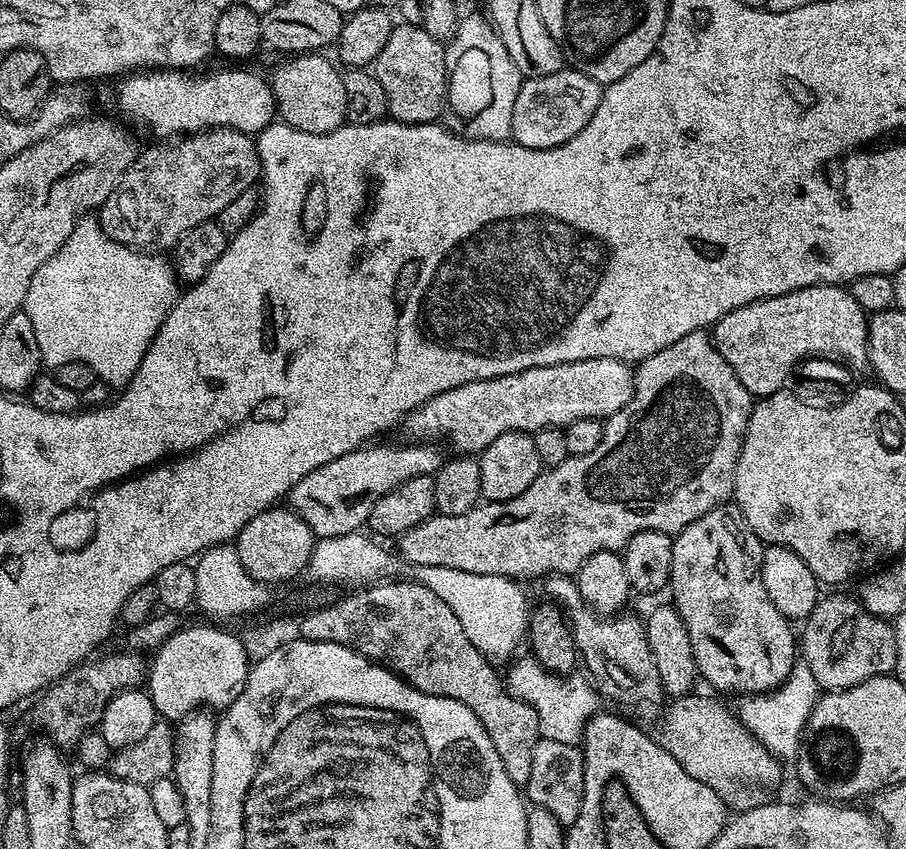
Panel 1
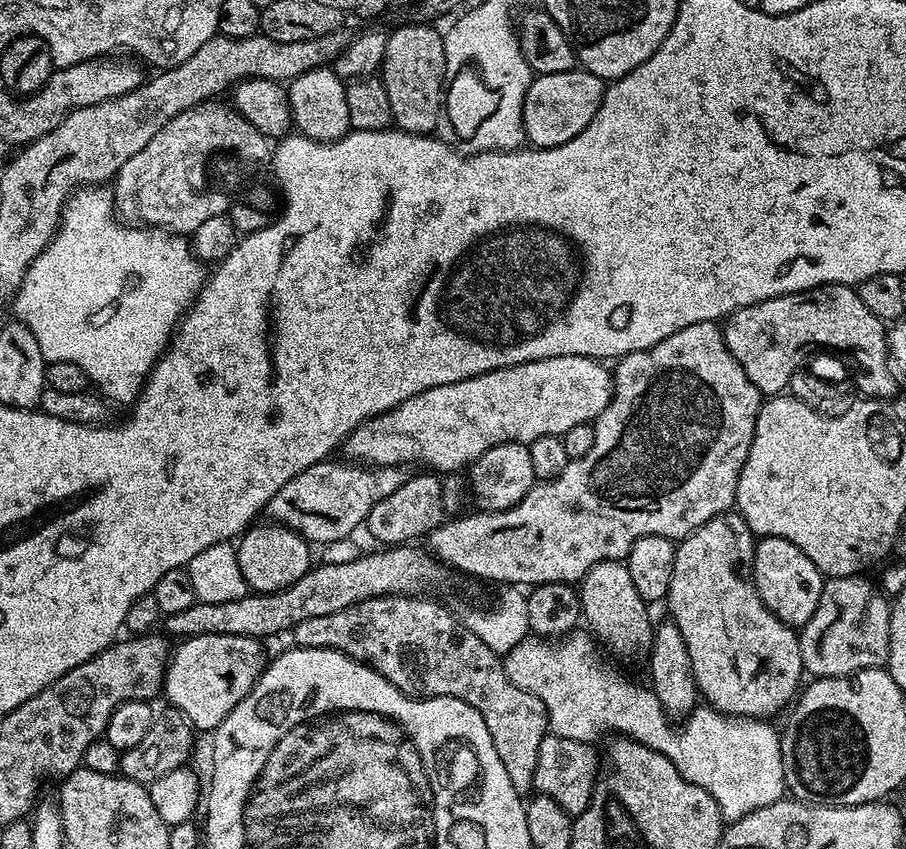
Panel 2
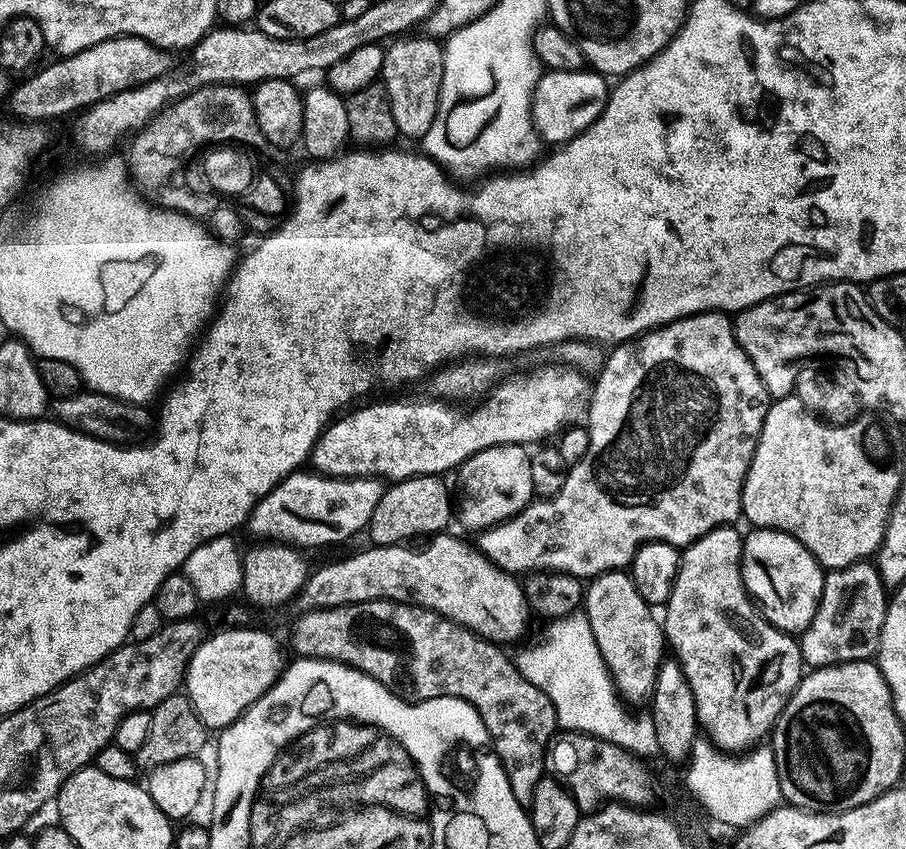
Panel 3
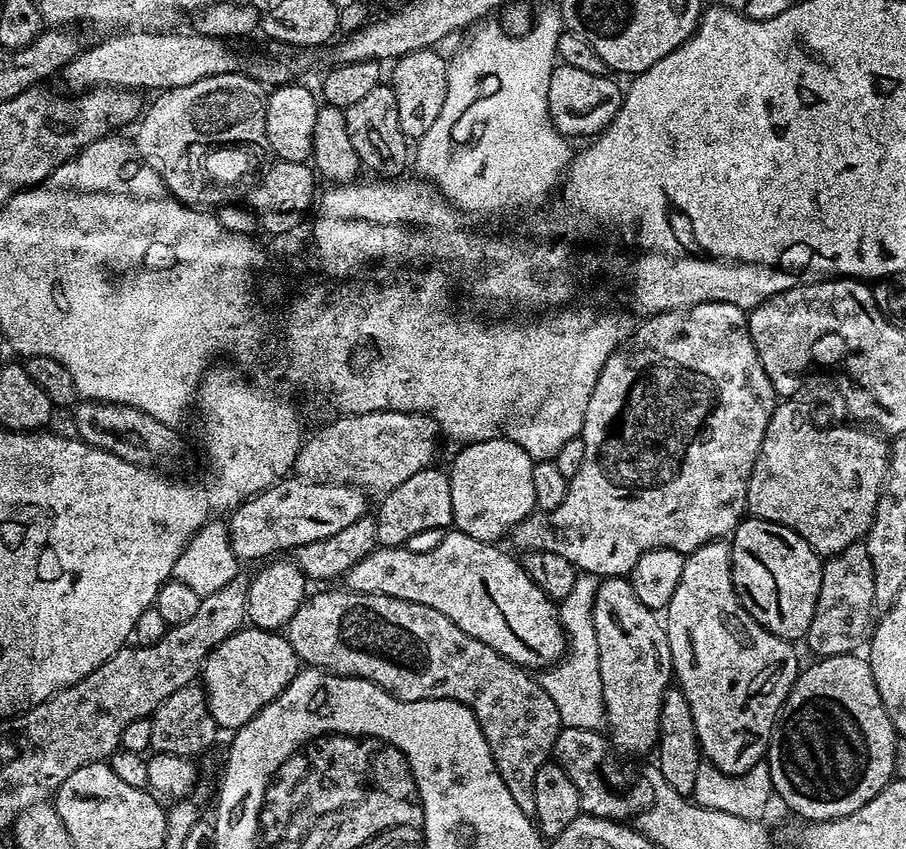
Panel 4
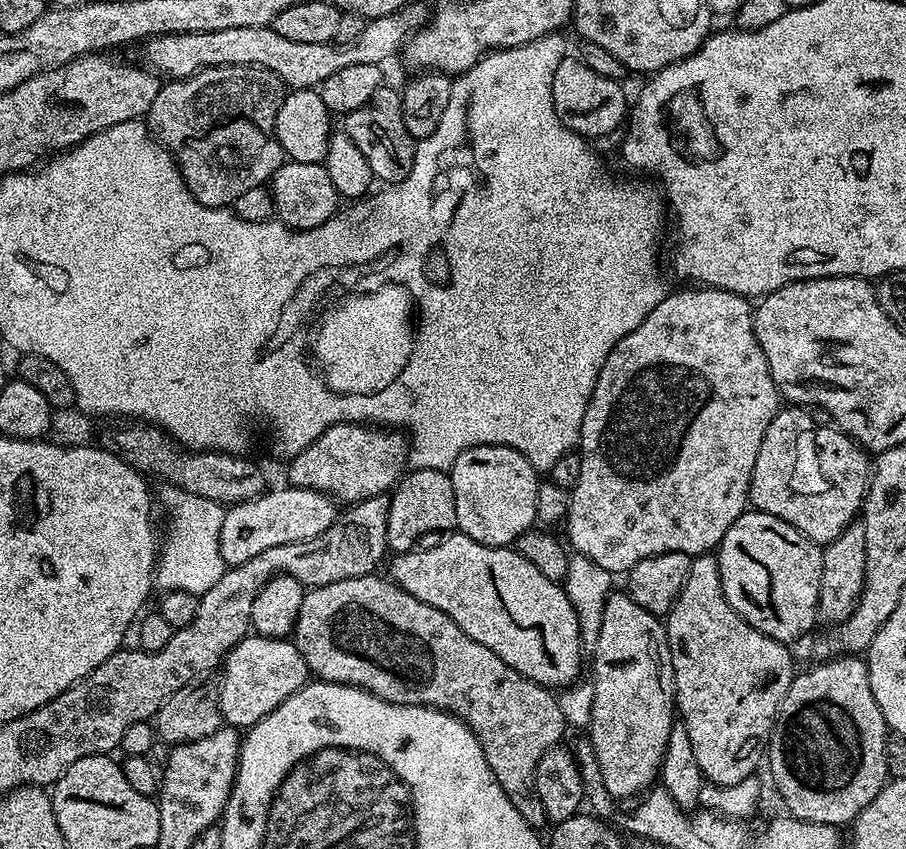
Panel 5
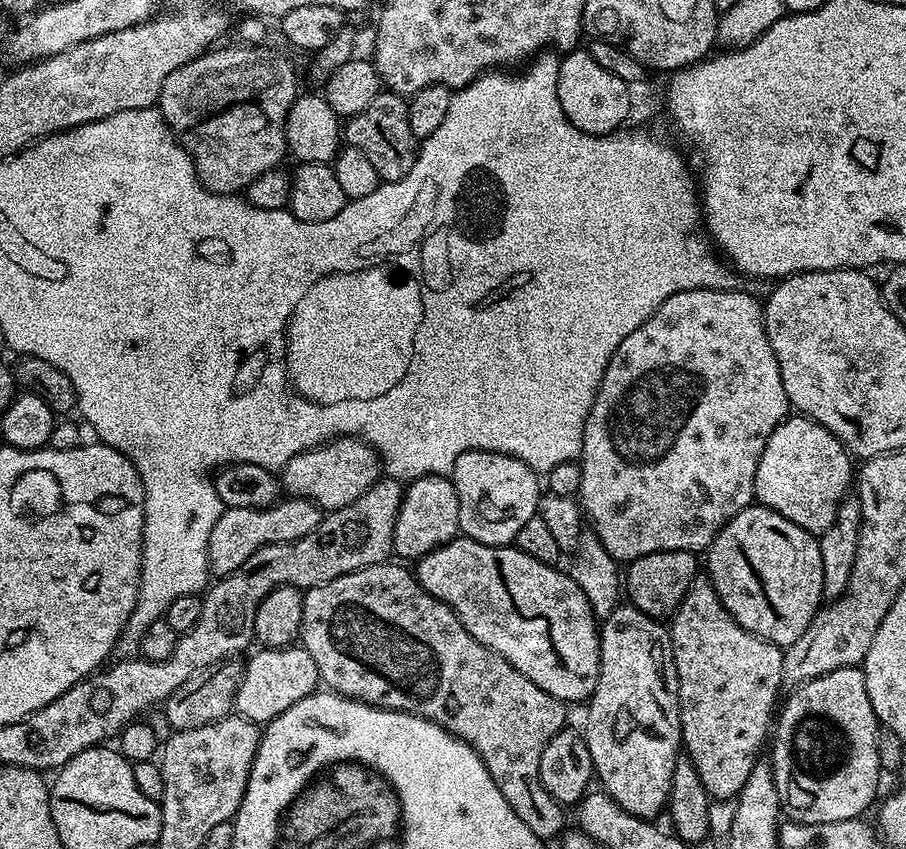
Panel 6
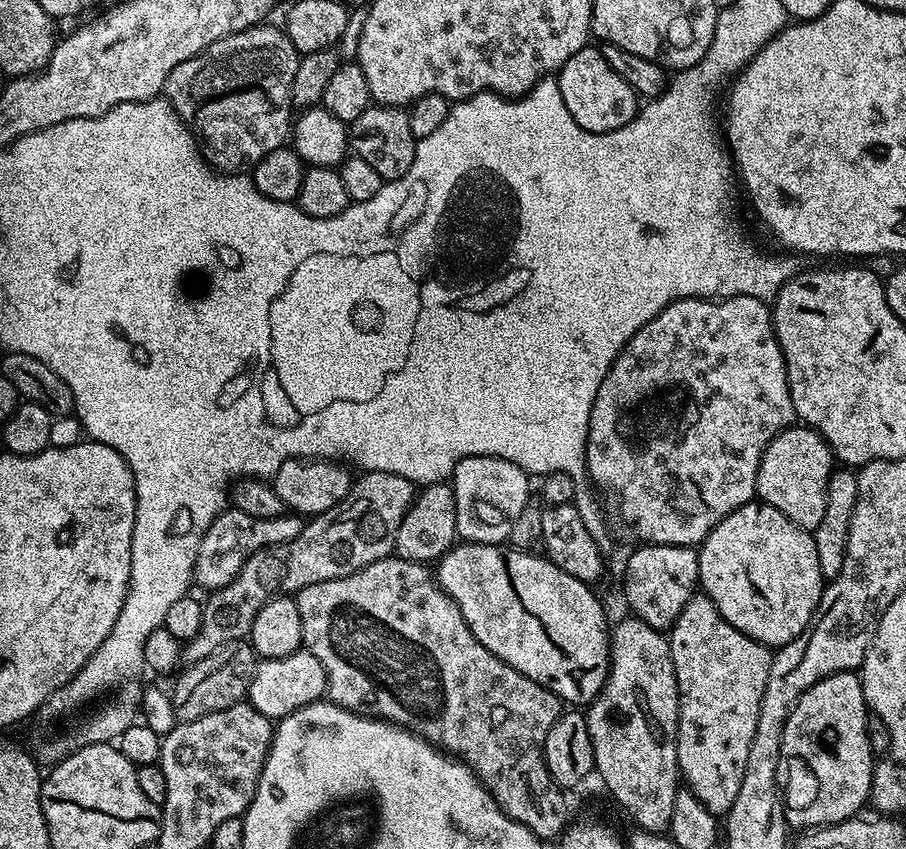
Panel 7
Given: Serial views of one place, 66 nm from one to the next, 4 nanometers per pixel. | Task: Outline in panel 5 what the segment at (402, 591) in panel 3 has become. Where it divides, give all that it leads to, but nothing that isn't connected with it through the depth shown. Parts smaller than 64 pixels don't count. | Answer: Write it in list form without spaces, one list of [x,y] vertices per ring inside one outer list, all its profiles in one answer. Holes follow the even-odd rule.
[[[448,534],[437,539],[433,548],[393,555],[390,579],[406,594],[414,594],[422,602],[442,610],[474,642],[494,650],[502,662],[506,662],[518,674],[530,678],[545,688],[564,690],[581,679],[579,616],[567,597],[563,583],[546,578],[526,558],[516,553],[515,547],[487,548],[474,538],[463,534]]]

